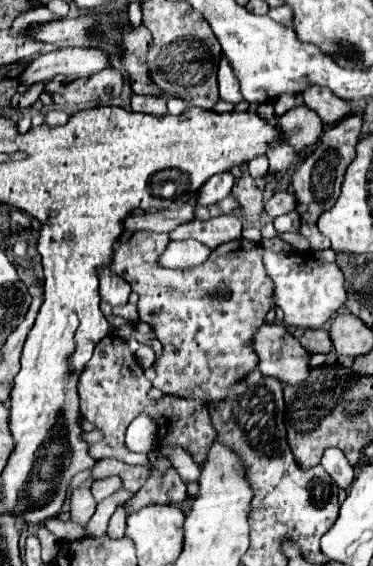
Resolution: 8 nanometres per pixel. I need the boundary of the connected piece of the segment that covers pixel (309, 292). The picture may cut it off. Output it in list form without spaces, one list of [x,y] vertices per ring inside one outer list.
[[[265,252],[265,268],[275,282],[275,304],[285,312],[285,324],[295,328],[321,328],[345,302],[343,274],[335,262],[317,264],[313,254]]]

